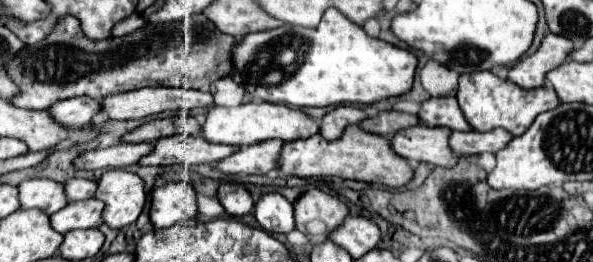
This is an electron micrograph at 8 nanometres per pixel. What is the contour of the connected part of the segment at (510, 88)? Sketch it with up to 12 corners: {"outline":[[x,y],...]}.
{"outline":[[492,72],[460,74],[458,104],[478,132],[520,136],[560,104]]}

